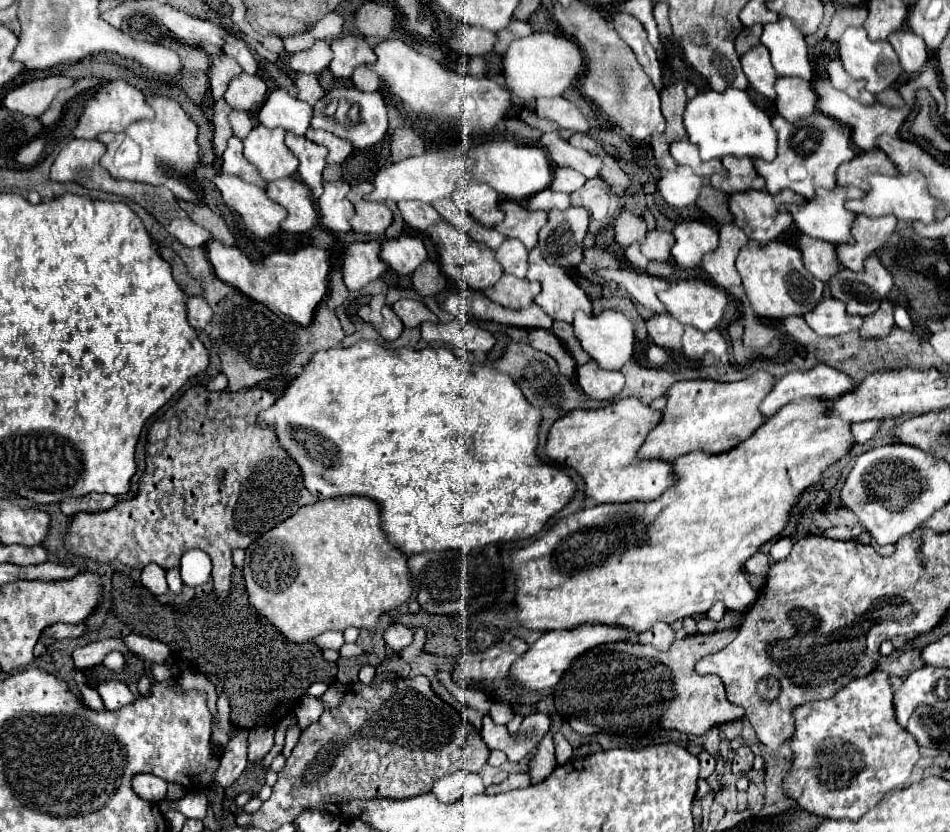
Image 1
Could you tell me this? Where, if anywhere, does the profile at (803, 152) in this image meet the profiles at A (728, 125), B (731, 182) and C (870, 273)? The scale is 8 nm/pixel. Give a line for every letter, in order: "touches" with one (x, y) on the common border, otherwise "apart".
A: touches (776, 144)
B: touches (758, 174)
C: apart

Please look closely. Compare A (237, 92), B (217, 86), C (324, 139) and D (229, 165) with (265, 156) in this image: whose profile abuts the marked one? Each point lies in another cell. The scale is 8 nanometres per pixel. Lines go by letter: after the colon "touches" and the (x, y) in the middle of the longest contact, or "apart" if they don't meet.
A: apart
B: apart
C: apart
D: touches (252, 163)

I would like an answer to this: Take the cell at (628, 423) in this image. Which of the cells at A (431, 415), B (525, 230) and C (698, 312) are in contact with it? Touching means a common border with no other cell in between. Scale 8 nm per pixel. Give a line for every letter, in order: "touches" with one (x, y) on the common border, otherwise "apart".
A: touches (555, 463)
B: apart
C: apart

